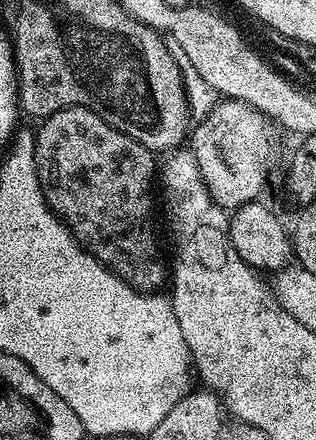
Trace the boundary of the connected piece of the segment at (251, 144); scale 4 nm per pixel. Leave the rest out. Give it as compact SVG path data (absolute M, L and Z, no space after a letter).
M221 99L210 114L193 127L188 140L190 149L198 161L203 182L216 204L231 212L242 204L257 201L261 197L260 192L280 154L280 136L279 127L271 119L236 99Z

